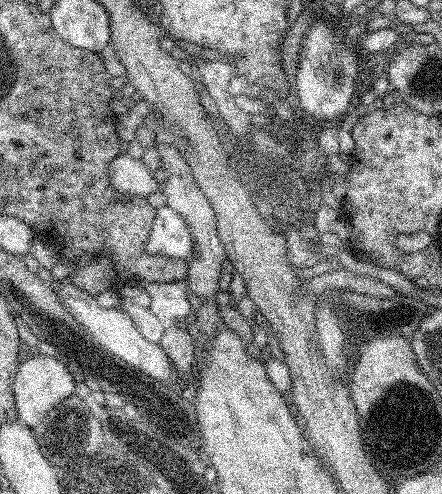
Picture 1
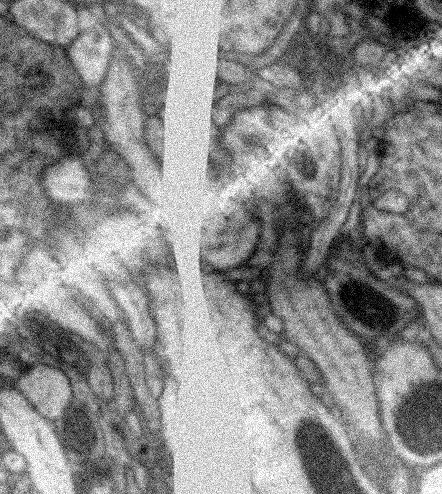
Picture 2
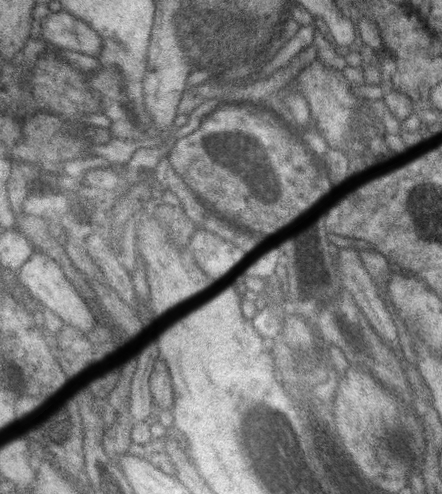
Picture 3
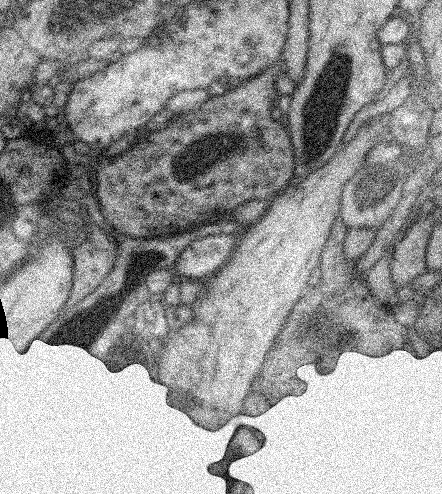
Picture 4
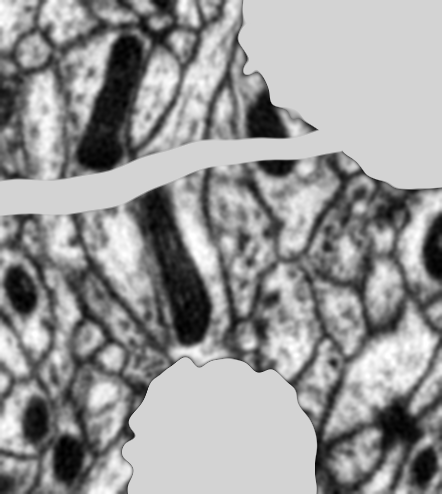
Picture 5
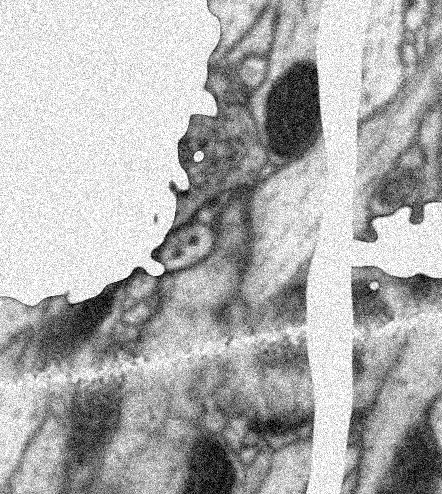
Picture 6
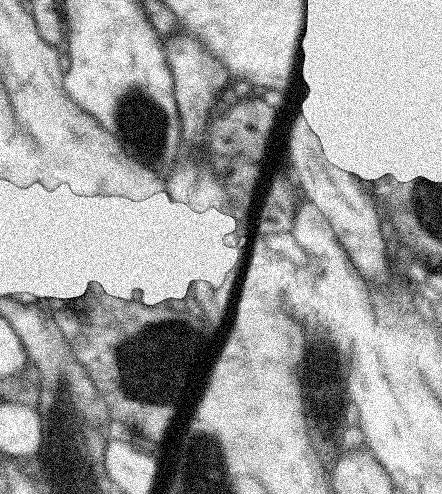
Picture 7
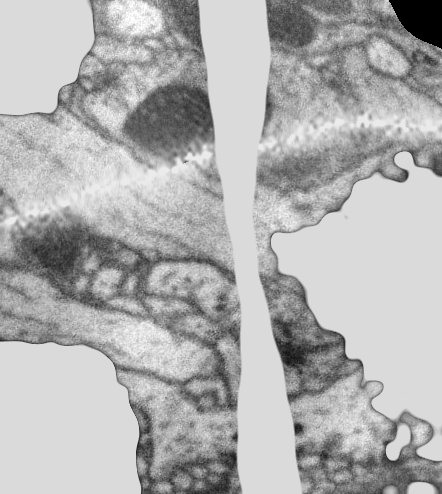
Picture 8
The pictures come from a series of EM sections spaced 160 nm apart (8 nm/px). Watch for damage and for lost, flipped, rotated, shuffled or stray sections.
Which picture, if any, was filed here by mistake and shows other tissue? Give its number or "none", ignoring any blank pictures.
5

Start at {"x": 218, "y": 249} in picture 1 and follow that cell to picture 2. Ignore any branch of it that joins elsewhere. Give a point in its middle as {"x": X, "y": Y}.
{"x": 123, "y": 113}

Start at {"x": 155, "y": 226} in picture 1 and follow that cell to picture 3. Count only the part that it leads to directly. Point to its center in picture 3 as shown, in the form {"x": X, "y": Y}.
{"x": 224, "y": 263}

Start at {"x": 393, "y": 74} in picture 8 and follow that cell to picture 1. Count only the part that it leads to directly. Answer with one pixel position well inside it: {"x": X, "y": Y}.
{"x": 11, "y": 234}

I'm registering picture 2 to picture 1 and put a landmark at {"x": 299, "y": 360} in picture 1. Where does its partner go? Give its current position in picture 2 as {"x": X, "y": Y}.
{"x": 315, "y": 354}

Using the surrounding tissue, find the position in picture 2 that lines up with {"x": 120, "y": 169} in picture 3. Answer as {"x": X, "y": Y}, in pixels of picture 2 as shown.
{"x": 75, "y": 164}

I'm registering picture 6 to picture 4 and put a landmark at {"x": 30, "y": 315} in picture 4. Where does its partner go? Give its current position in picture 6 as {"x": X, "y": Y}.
{"x": 9, "y": 322}

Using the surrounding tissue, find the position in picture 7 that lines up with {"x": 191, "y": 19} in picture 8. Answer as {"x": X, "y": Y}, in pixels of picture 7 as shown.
{"x": 76, "y": 410}

